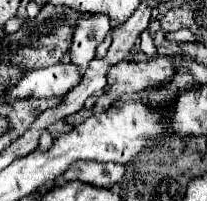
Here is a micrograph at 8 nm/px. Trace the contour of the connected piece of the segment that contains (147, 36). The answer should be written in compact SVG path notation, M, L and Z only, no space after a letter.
M148 29L143 31L140 35L140 49L141 51L147 55L149 58L154 57L156 55L156 48L153 43L151 33Z

